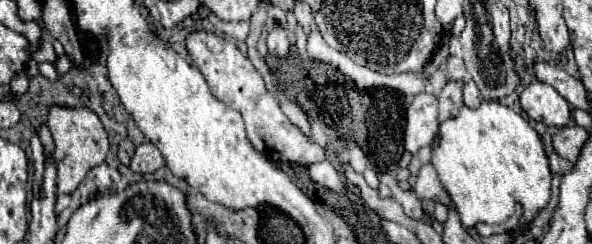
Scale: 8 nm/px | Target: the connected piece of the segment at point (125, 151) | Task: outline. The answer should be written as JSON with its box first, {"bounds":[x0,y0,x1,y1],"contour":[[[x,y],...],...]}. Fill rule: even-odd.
{"bounds":[119,138,135,164],"contour":[[[125,138],[125,140],[119,144],[119,160],[121,160],[123,164],[129,164],[133,152],[135,152],[135,144],[133,144],[129,138]]]}

